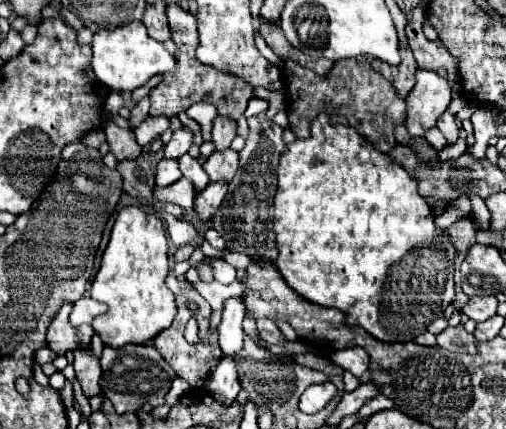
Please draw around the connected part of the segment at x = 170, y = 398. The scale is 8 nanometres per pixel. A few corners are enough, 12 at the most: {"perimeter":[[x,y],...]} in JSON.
{"perimeter":[[176,377],[165,396],[165,403],[174,406],[189,392],[187,381]]}

